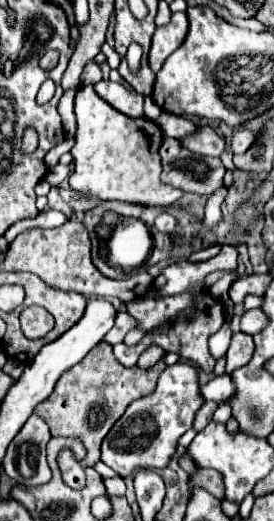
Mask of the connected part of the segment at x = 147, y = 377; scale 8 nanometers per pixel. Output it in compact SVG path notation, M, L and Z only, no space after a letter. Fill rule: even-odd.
M99 342L79 364L71 366L61 374L55 390L35 408L35 414L49 424L51 436L79 438L87 450L85 464L95 466L95 462L99 462L101 442L111 426L117 422L119 416L123 416L133 400L147 396L151 394L151 390L155 390L155 382L163 370L163 360L149 370L139 368L137 372L137 368L125 368L115 360L111 346L107 342Z

